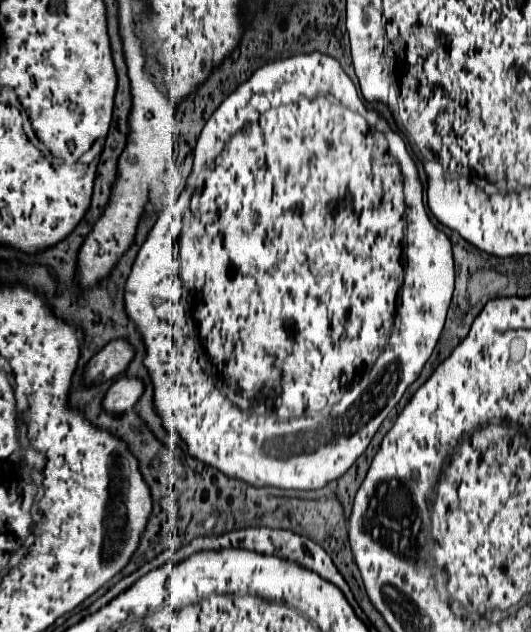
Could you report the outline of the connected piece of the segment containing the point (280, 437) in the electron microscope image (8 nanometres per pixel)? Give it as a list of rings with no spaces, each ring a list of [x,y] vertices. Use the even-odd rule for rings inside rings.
[[[317,51],[269,63],[257,69],[249,81],[239,85],[205,123],[197,139],[195,161],[193,161],[188,179],[190,178],[199,180],[197,191],[191,197],[193,187],[187,187],[187,191],[181,193],[179,201],[167,207],[159,215],[157,223],[153,225],[153,229],[149,231],[145,243],[141,245],[137,253],[137,259],[133,263],[133,269],[125,287],[127,315],[137,323],[137,329],[143,333],[145,347],[147,347],[145,367],[149,369],[149,375],[153,379],[155,407],[161,413],[165,427],[169,431],[179,433],[185,439],[189,453],[193,457],[197,457],[199,461],[211,467],[217,467],[229,477],[237,477],[255,487],[263,487],[263,485],[281,487],[281,489],[325,487],[325,483],[339,479],[355,463],[355,459],[367,449],[369,441],[377,433],[383,419],[399,403],[407,387],[419,377],[425,361],[431,357],[433,347],[441,335],[445,315],[447,315],[451,295],[453,295],[455,273],[453,273],[451,243],[443,231],[437,231],[437,227],[431,223],[423,207],[423,185],[419,181],[417,167],[413,163],[405,141],[399,134],[394,133],[377,111],[369,111],[369,108],[365,107],[364,101],[361,101],[357,95],[353,81],[347,77],[341,65],[333,57],[317,53]],[[197,341],[201,341],[203,347],[209,347],[209,357],[223,383],[219,387],[223,389],[217,389],[213,379],[199,367]]]

